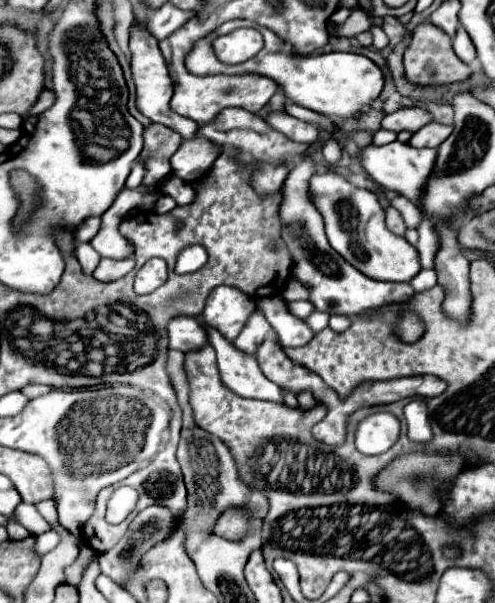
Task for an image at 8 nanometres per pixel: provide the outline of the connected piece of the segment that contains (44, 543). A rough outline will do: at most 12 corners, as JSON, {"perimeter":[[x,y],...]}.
{"perimeter":[[53,532],[35,536],[35,554],[45,556],[51,544],[59,540]]}

